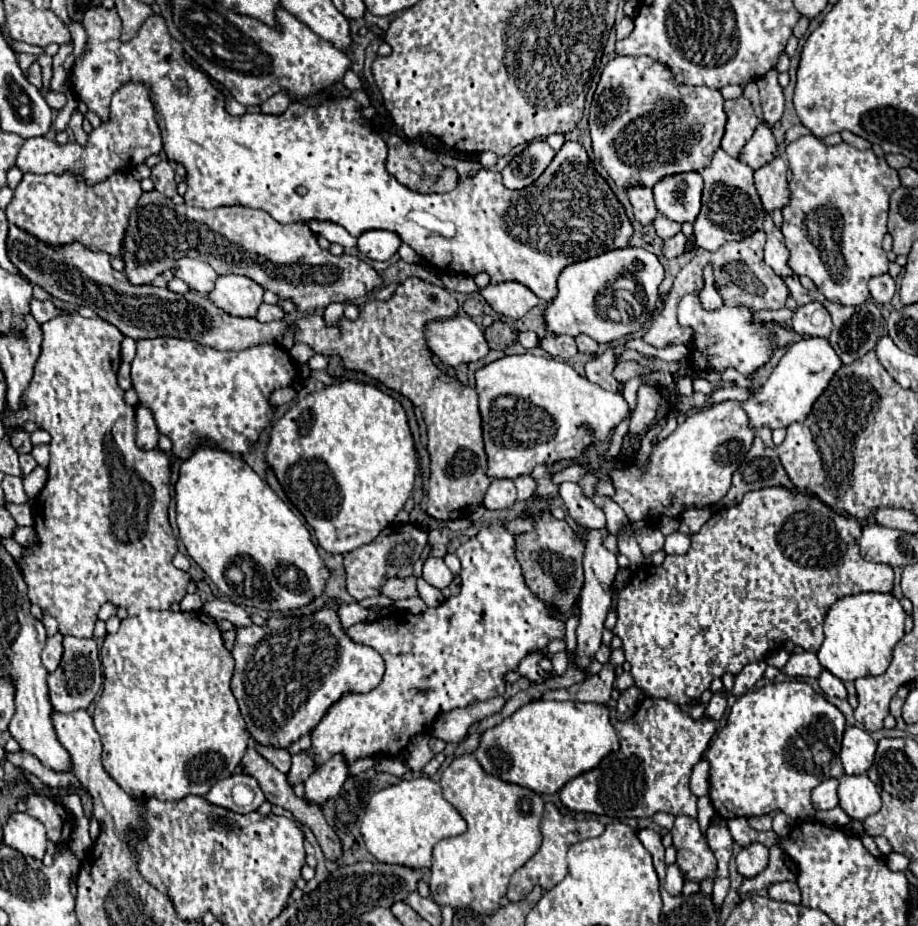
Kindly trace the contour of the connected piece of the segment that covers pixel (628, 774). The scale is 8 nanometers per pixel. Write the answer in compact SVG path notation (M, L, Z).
M644 699L642 707L626 723L614 721L620 737L620 749L610 753L596 769L568 781L562 791L562 803L574 813L596 813L616 819L652 817L658 811L672 815L698 817L698 797L690 793L688 781L692 767L702 759L720 721L712 717L692 719L668 699Z

